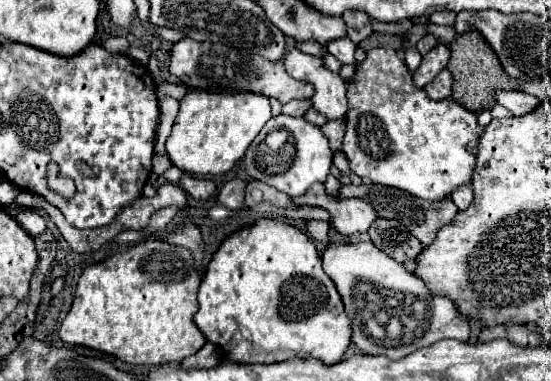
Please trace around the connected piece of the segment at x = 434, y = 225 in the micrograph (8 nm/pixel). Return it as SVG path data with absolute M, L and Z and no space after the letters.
M348 184L342 188L340 198L362 198L366 202L370 202L370 206L376 210L378 216L382 218L398 218L422 244L430 244L434 240L434 234L444 226L450 224L458 212L458 208L454 206L454 202L450 198L444 200L436 200L436 202L428 202L422 198L416 198L404 190L398 188L388 188L388 186L380 186L380 184Z

